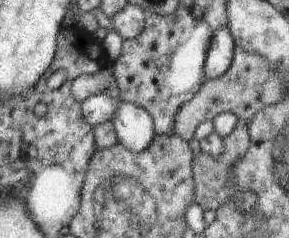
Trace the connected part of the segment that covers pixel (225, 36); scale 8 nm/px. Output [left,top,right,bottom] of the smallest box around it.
[204,26,236,79]

